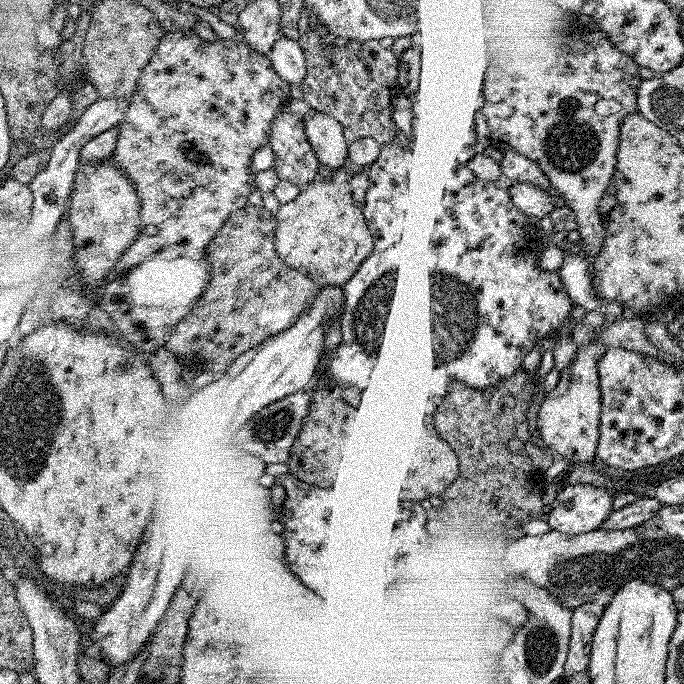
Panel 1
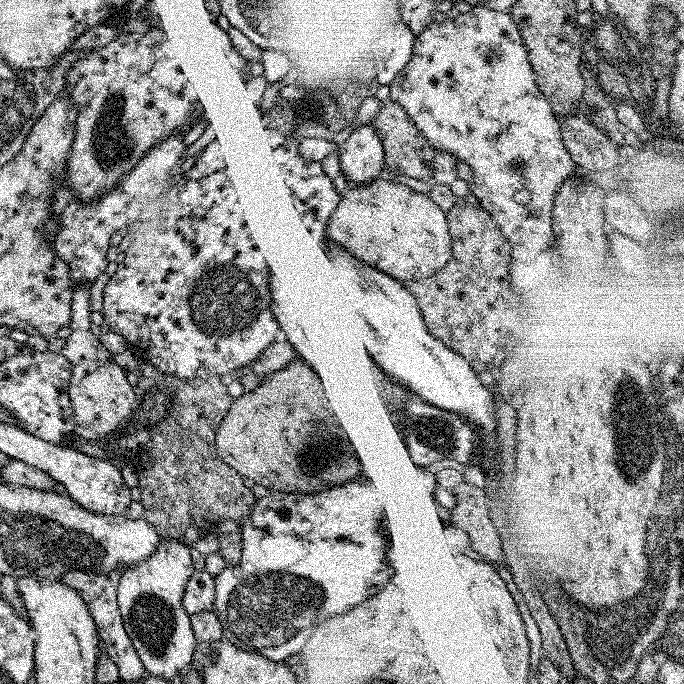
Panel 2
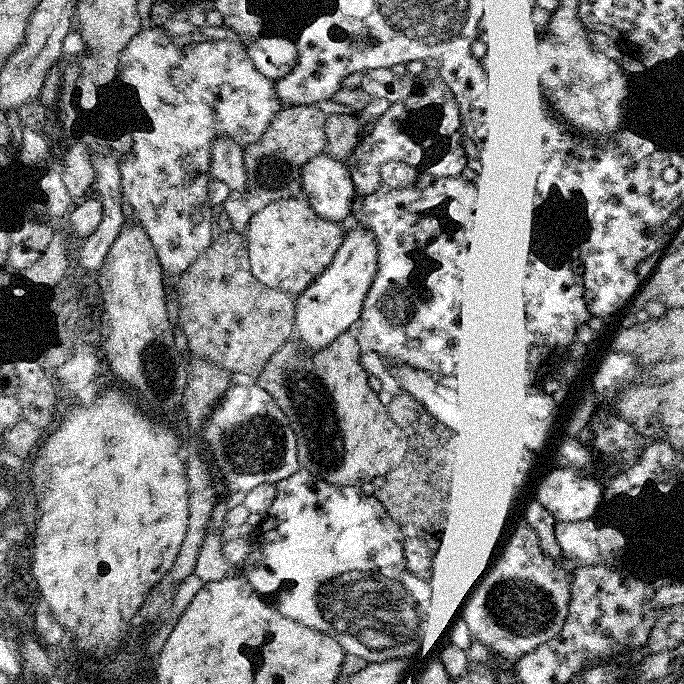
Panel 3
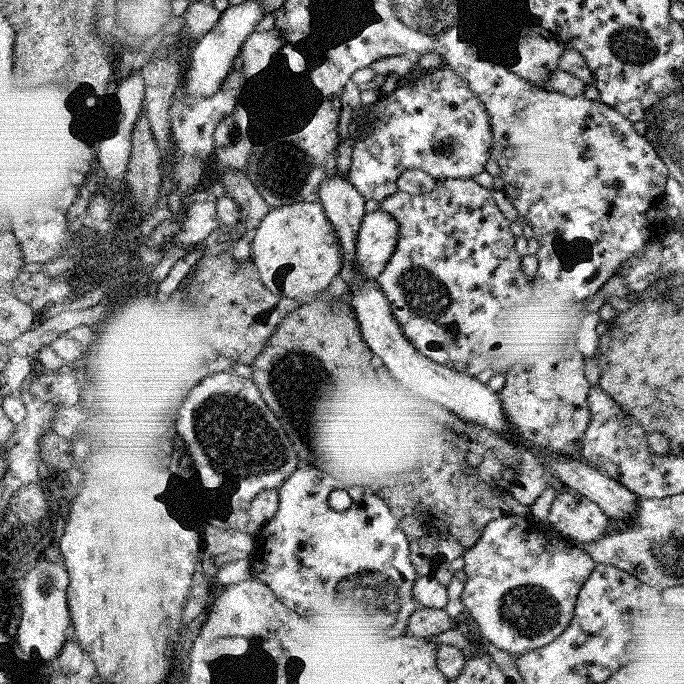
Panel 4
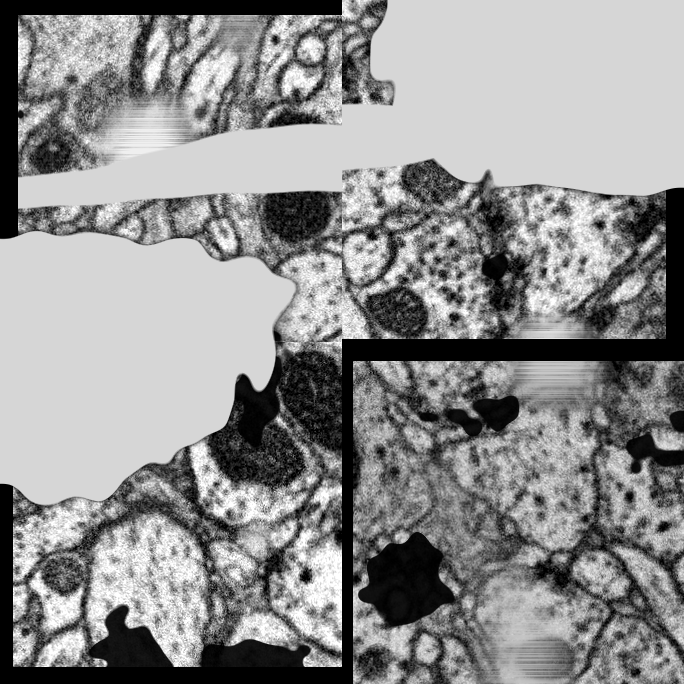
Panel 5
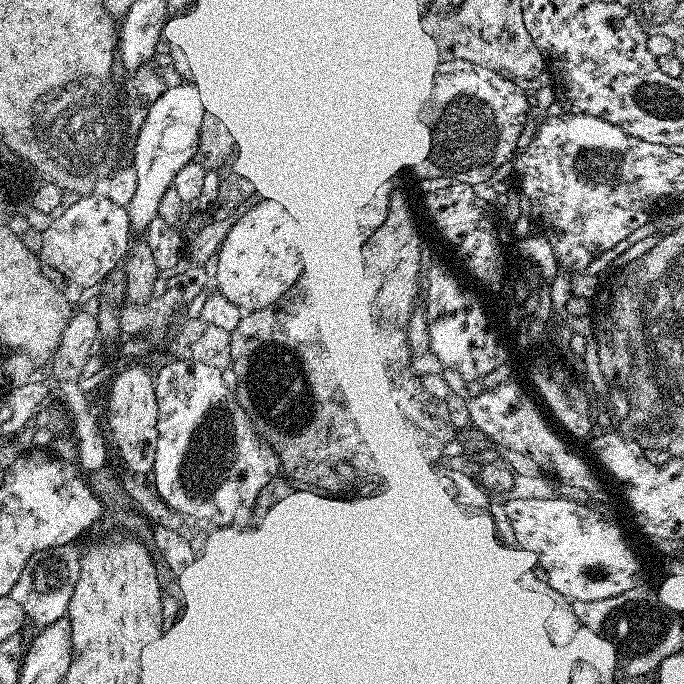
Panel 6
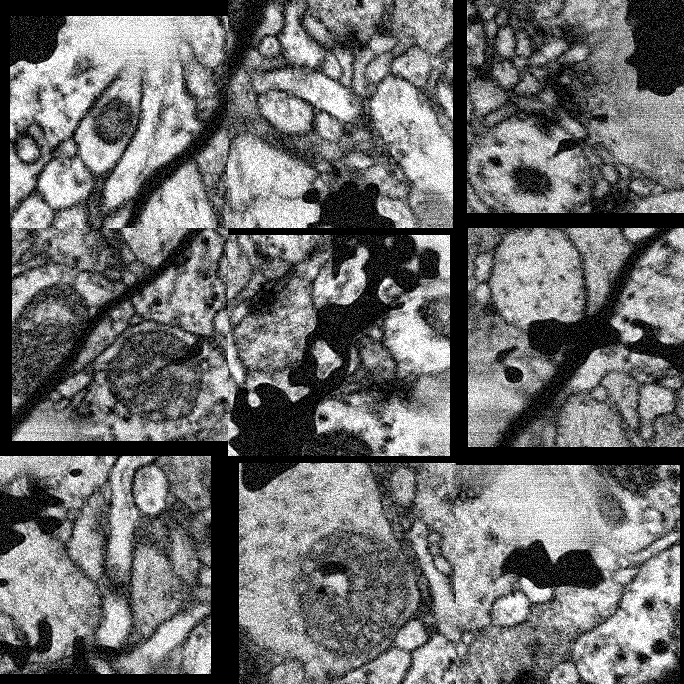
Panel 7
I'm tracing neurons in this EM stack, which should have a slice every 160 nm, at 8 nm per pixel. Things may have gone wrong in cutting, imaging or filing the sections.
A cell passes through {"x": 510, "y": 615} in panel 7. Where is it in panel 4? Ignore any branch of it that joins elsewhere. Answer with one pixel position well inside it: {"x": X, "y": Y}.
{"x": 579, "y": 173}

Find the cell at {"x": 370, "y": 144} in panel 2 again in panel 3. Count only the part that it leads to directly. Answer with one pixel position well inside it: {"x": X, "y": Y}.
{"x": 328, "y": 184}

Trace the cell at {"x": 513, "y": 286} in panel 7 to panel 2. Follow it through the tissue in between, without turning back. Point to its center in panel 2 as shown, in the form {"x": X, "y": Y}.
{"x": 402, "y": 232}

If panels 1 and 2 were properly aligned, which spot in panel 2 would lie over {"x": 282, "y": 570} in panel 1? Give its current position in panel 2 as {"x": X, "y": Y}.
{"x": 376, "y": 582}

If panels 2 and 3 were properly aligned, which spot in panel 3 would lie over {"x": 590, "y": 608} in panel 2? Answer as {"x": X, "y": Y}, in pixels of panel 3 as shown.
{"x": 96, "y": 605}

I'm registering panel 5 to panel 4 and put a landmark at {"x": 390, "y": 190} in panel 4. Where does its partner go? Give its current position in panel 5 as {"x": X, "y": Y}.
{"x": 372, "y": 220}

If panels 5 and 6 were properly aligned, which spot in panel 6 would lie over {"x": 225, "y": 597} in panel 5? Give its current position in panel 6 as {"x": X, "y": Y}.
{"x": 174, "y": 591}

